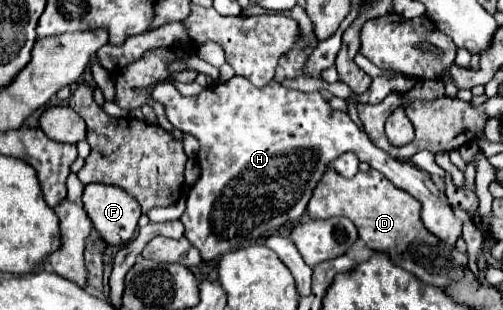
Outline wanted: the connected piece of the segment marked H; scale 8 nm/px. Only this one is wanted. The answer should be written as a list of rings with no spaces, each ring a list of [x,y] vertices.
[[[232,77],[228,83],[216,83],[214,87],[194,97],[180,95],[172,81],[160,81],[156,83],[152,97],[166,107],[166,117],[176,129],[194,135],[200,143],[198,151],[200,177],[188,193],[186,211],[180,219],[186,229],[184,237],[200,251],[204,261],[212,261],[218,255],[236,251],[248,245],[248,241],[262,237],[270,229],[284,225],[286,221],[296,221],[306,211],[312,191],[322,179],[326,167],[338,155],[348,151],[354,153],[360,161],[368,163],[372,169],[384,173],[396,187],[416,197],[422,203],[422,221],[426,229],[432,231],[436,237],[440,237],[448,245],[454,245],[462,233],[462,221],[454,217],[446,195],[436,189],[428,173],[416,169],[412,163],[396,161],[388,153],[378,149],[366,137],[366,133],[348,117],[346,111],[334,111],[324,101],[324,97],[320,97],[318,91],[314,93],[290,91],[276,81],[270,81],[266,87],[258,89],[244,77]]]

